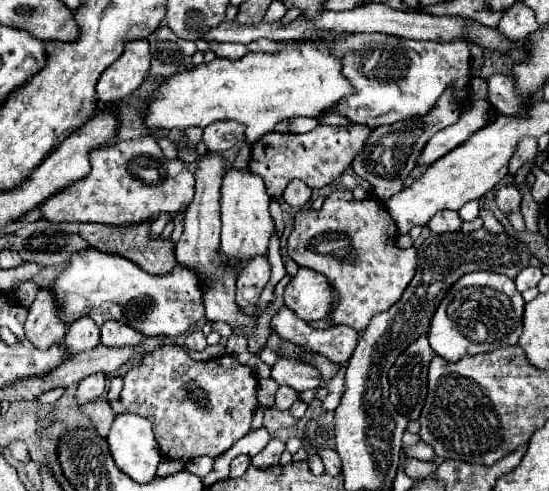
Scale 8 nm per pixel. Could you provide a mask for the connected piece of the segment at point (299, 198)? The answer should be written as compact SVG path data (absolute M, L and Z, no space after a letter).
M292 180L292 182L286 186L284 194L282 194L284 202L286 202L288 206L296 208L296 210L298 210L302 204L306 204L306 202L310 200L310 196L312 196L312 190L310 190L306 184L302 184L300 180Z

